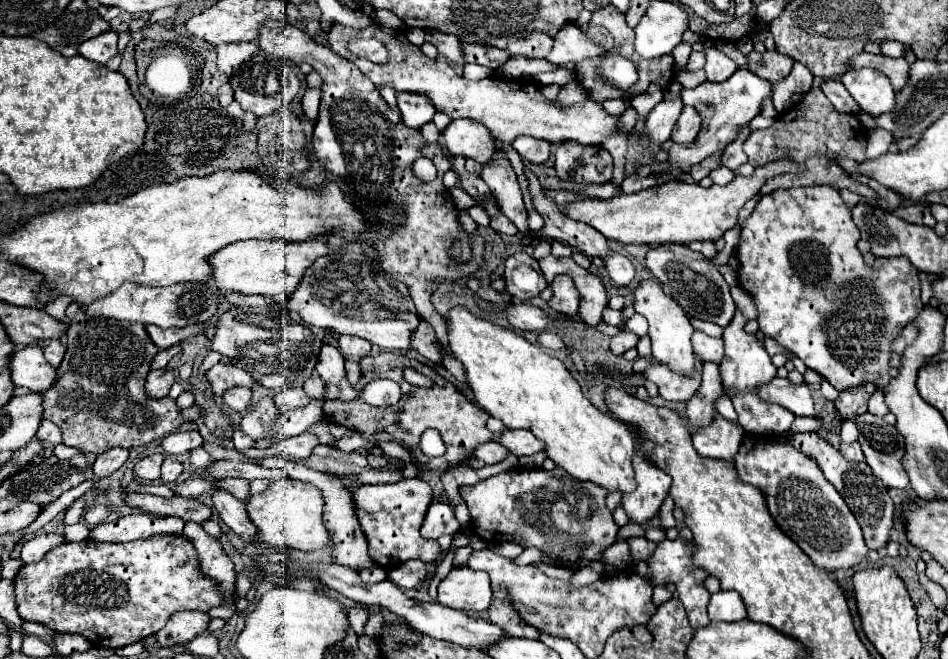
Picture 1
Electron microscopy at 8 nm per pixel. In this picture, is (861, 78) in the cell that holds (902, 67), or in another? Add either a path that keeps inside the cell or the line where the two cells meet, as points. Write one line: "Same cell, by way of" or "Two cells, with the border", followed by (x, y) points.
Two cells, with the border (850, 69), (861, 69), (862, 67), (879, 69), (888, 76), (896, 92)

